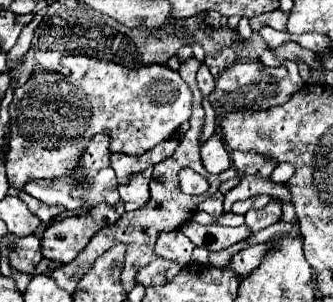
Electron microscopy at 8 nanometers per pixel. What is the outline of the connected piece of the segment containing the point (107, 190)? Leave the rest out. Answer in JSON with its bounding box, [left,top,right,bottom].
[71,135,119,209]

